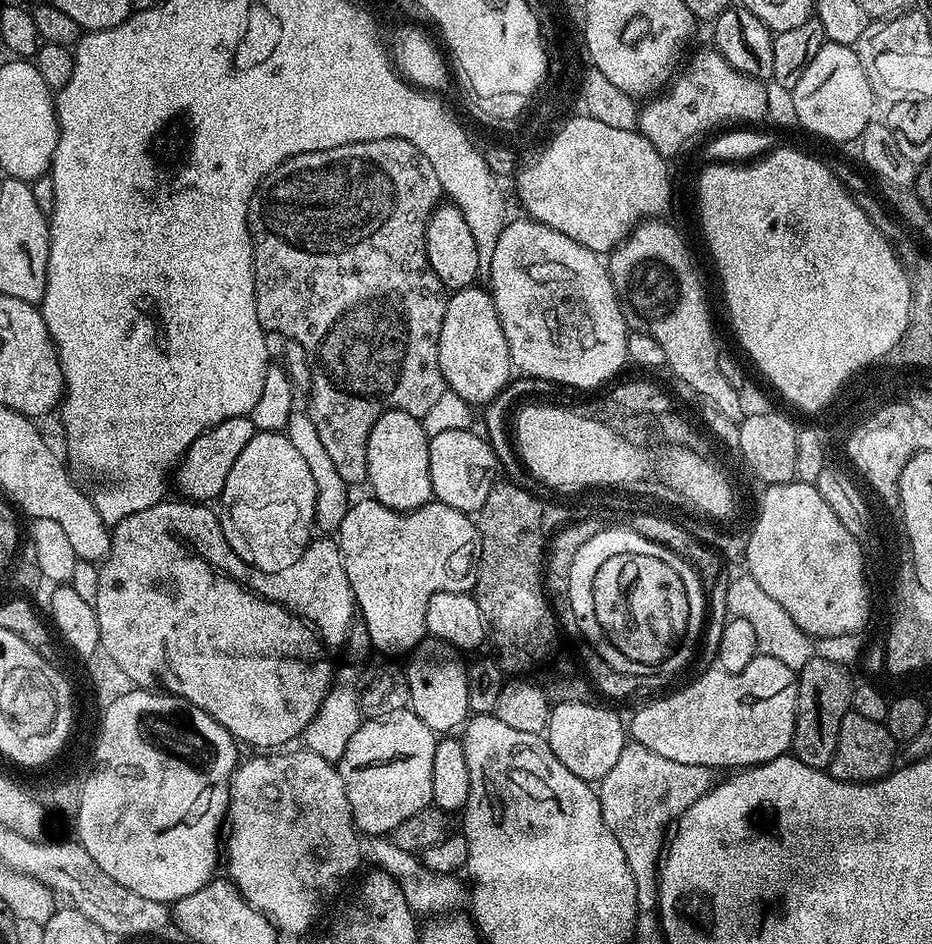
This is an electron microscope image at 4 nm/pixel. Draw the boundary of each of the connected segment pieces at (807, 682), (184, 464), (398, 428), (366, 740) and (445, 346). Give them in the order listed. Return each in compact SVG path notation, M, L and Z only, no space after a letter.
M813 655L806 666L802 666L796 678L798 686L798 698L796 699L796 725L794 726L794 738L792 739L791 755L797 756L806 766L827 769L828 764L834 758L838 746L838 730L842 726L842 718L849 712L852 706L853 681L848 681L848 676L841 665L824 660L819 655Z
M237 414L234 418L226 418L221 424L208 428L200 437L189 446L188 453L178 465L174 480L180 483L181 497L192 502L212 502L223 494L223 486L234 462L238 459L258 431L258 425L252 421L253 417L248 414Z
M384 412L374 422L368 435L366 458L368 459L367 487L372 487L371 495L378 502L382 502L395 512L410 512L414 508L421 508L423 504L433 499L432 483L430 482L430 437L424 428L421 417L413 416L410 412Z
M411 710L396 712L392 717L382 720L365 719L360 728L354 730L354 738L350 738L338 762L338 771L357 832L368 838L383 837L392 833L398 822L411 818L413 814L418 814L418 810L433 803L432 779L437 739L437 733L432 732L430 726L426 726L426 722L422 722L422 718L415 716Z
M480 287L458 288L448 296L440 331L438 362L445 385L451 391L453 388L468 404L487 406L513 379L514 369L492 293L487 287Z

